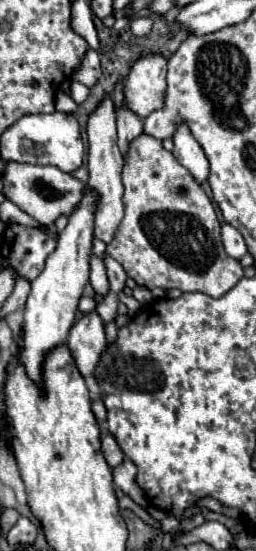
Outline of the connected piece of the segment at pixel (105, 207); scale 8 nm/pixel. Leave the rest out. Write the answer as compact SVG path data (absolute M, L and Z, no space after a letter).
M105 96L93 114L87 120L87 136L89 136L89 154L87 154L87 168L89 168L89 188L97 190L99 206L95 214L95 236L109 244L113 240L115 228L123 218L123 184L121 184L121 166L123 156L117 146L117 128L115 128L115 106L111 96Z

